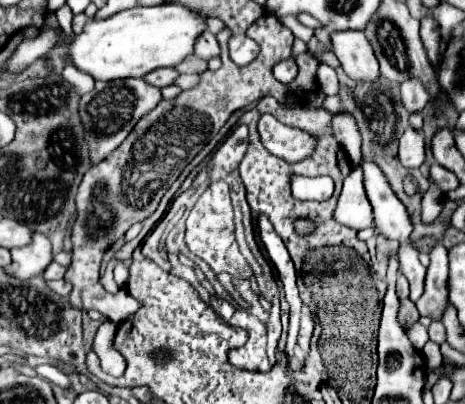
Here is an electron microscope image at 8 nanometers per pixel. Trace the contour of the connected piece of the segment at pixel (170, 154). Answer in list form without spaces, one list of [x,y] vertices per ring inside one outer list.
[[[260,16],[260,20],[256,20],[246,30],[246,34],[260,46],[260,54],[254,62],[250,62],[248,66],[236,66],[228,56],[228,38],[232,36],[232,32],[230,28],[220,30],[216,34],[216,40],[220,45],[222,66],[216,72],[202,72],[200,82],[190,90],[182,90],[176,98],[160,100],[160,104],[154,110],[150,110],[146,116],[138,120],[130,136],[108,158],[104,158],[84,174],[76,196],[78,216],[74,220],[70,236],[72,264],[64,276],[64,280],[72,284],[72,292],[68,296],[72,308],[82,312],[98,310],[100,314],[112,314],[112,322],[116,324],[132,312],[136,312],[138,302],[127,290],[120,289],[117,294],[111,295],[98,282],[100,262],[110,244],[120,240],[132,224],[146,220],[158,208],[158,202],[166,194],[168,186],[172,186],[172,182],[180,176],[182,168],[208,144],[210,138],[218,134],[218,130],[236,110],[246,108],[248,104],[264,98],[266,94],[274,96],[278,102],[284,102],[288,92],[294,92],[296,98],[307,100],[306,98],[315,92],[310,90],[318,89],[318,60],[314,60],[310,52],[298,56],[300,74],[290,86],[280,84],[272,76],[272,66],[290,56],[294,42],[292,32],[276,16]]]

